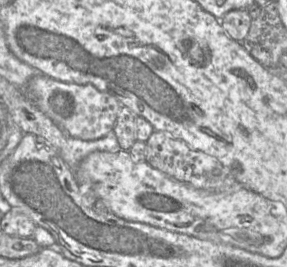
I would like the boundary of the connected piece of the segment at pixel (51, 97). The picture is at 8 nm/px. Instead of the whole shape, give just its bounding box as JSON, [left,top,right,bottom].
[22,74,121,140]

